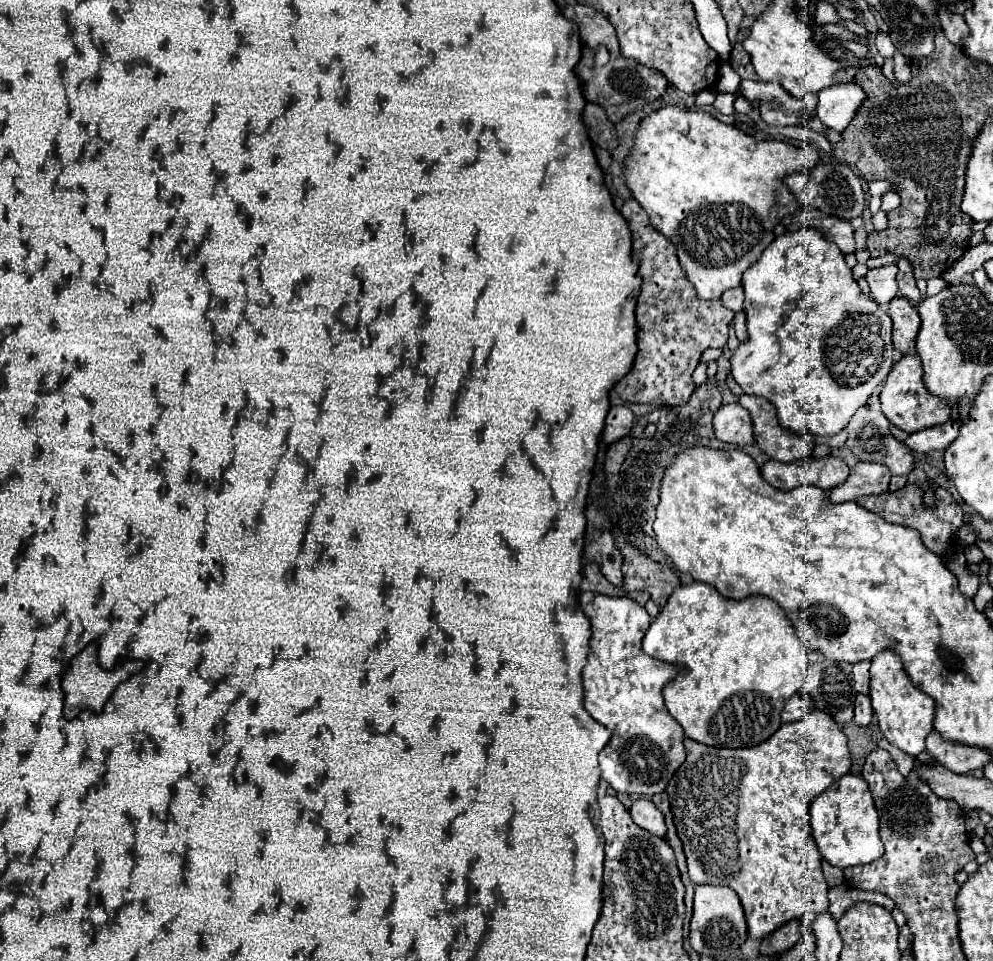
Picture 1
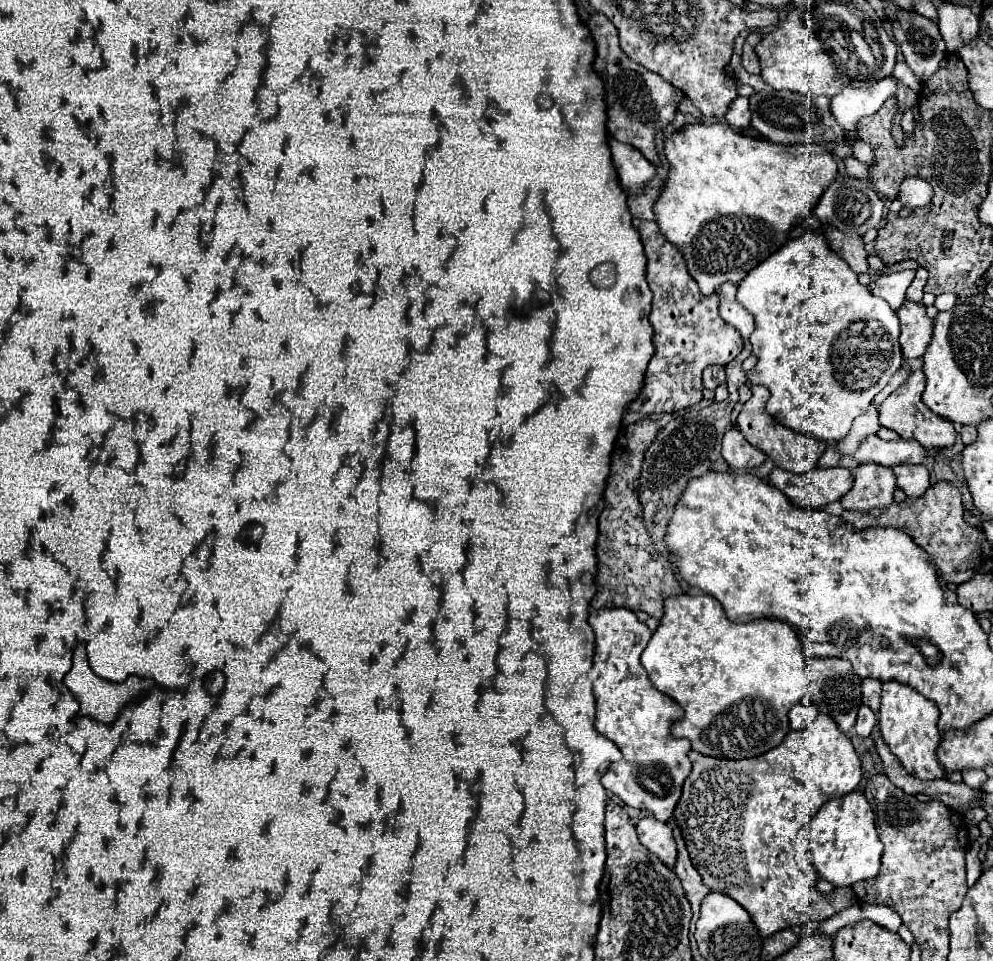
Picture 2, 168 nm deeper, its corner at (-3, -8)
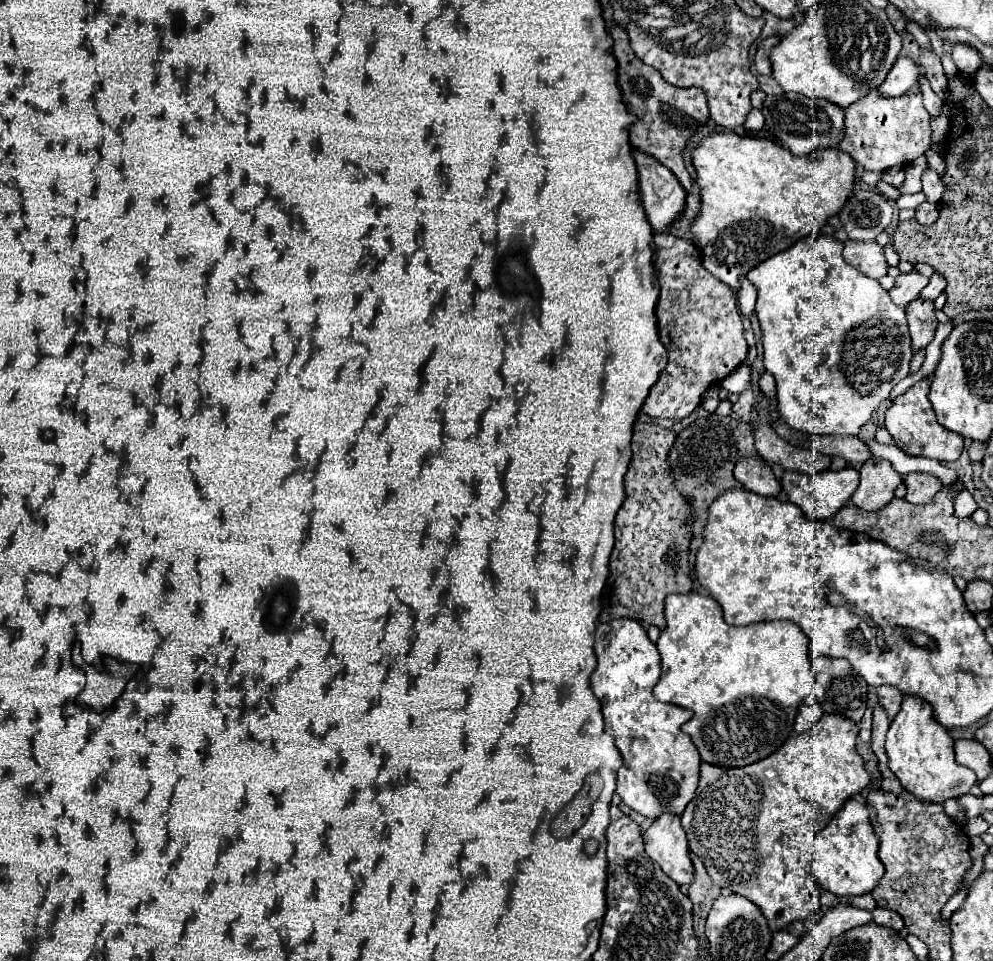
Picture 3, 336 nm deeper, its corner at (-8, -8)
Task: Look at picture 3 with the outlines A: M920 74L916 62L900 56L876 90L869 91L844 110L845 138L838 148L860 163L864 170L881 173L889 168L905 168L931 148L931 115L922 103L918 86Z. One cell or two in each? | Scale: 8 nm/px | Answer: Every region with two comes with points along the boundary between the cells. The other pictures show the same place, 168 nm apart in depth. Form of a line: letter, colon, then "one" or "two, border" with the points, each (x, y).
A: two, border (917, 84), (907, 92), (895, 97), (881, 96), (876, 89)

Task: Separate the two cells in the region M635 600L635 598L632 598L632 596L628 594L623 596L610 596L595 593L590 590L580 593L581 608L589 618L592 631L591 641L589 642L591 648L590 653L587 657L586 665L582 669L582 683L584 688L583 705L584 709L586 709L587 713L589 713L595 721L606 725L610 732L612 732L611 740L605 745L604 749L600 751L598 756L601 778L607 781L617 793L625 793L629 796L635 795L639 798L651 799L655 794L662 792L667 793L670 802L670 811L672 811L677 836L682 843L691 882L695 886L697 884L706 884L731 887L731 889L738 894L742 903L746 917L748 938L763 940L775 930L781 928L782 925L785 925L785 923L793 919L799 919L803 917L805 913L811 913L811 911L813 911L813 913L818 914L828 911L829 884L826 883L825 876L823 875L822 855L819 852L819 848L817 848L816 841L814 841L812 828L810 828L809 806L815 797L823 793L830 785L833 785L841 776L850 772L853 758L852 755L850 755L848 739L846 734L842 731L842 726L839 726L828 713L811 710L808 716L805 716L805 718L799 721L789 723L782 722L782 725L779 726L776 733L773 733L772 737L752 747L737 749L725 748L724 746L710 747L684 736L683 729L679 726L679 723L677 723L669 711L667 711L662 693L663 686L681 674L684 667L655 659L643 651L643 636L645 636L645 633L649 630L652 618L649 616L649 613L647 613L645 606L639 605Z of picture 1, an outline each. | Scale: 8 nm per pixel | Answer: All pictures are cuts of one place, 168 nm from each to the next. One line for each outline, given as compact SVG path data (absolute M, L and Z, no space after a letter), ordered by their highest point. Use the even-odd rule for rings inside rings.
M590 590L580 593L581 608L589 618L592 631L590 653L582 669L583 705L595 721L606 725L612 732L611 740L598 756L601 778L617 793L651 799L655 794L664 792L668 781L686 757L683 729L667 711L662 693L663 686L681 674L684 667L655 659L643 651L643 636L649 630L652 618L645 606L635 600L628 594L610 596Z
M811 710L808 716L789 723L782 722L776 733L769 737L767 741L759 745L744 748L725 748L724 746L710 747L702 743L697 743L694 739L684 736L684 747L686 750L685 760L678 767L675 774L672 775L664 792L668 795L670 802L670 811L672 811L673 822L676 827L676 833L679 837L683 852L686 857L686 865L691 882L697 884L715 885L731 887L742 903L744 914L746 917L746 925L748 938L753 940L763 940L771 935L775 930L781 928L782 925L799 919L805 913L822 913L828 911L829 901L828 892L829 884L826 883L822 870L822 855L814 841L812 828L810 828L809 806L813 799L823 793L825 789L833 785L837 779L850 772L853 758L848 748L848 739L839 726L828 713L822 711Z

